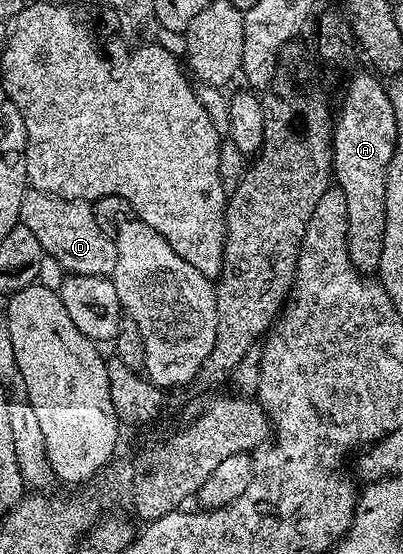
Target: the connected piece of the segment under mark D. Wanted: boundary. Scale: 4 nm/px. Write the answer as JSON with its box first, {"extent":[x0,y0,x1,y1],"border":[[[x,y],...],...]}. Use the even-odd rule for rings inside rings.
{"extent":[19,187,117,277],"border":[[[28,187],[21,198],[19,223],[29,226],[37,234],[44,253],[51,256],[67,274],[77,276],[110,277],[117,266],[117,246],[114,239],[97,226],[94,207],[85,200],[70,200],[60,196],[50,196]]]}

